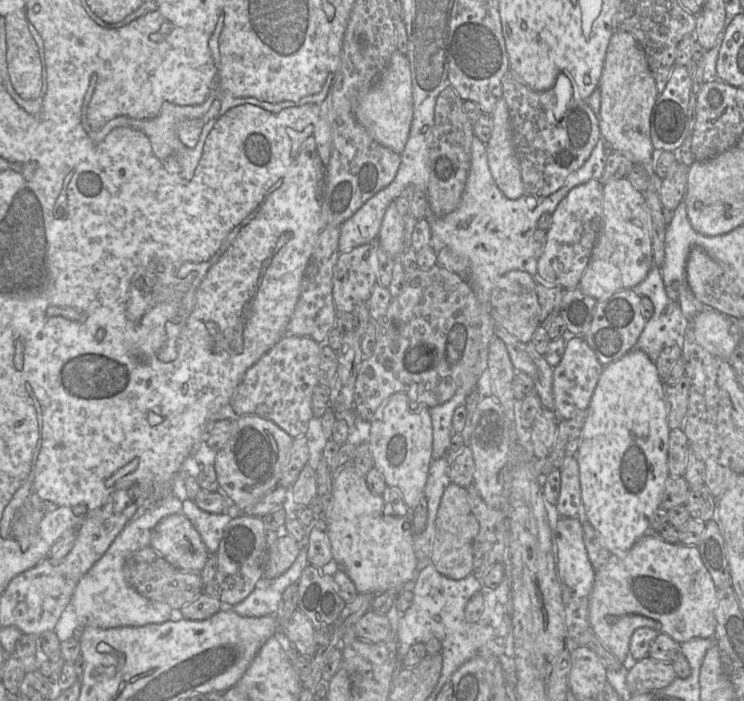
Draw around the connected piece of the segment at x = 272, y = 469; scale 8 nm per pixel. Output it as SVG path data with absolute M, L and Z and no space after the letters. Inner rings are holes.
M258 415L240 416L229 441L216 454L214 468L222 493L240 510L257 503L280 485L294 438L273 421Z

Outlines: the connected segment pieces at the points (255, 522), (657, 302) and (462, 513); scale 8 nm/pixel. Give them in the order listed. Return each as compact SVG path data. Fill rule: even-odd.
M240 514L233 517L225 528L217 552L218 568L215 579L221 587L221 603L232 606L243 601L264 577L268 561L266 529L262 517Z
M654 265L646 278L632 290L641 297L648 297L654 307L653 315L646 320L643 331L633 349L644 351L650 360L655 363L664 347L681 344L684 330L688 327L689 321L683 318L679 303L668 298L660 267Z
M450 483L446 488L436 517L436 536L430 563L442 575L461 580L473 572L473 542L479 532L479 522L472 513L467 488Z

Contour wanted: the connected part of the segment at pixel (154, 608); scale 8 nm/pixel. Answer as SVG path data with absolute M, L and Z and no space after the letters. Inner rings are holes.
M171 493L158 500L156 504L152 504L143 513L139 513L116 537L105 554L80 579L70 601L80 628L141 627L164 623L172 619L176 612L180 612L165 603L151 601L141 596L125 580L124 565L134 552L150 547L152 532L161 519L171 514L183 514L182 502Z

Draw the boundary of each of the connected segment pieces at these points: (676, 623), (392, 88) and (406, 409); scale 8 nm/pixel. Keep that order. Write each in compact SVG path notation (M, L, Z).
M650 531L624 554L610 554L603 568L595 572L589 600L589 623L592 631L621 663L629 654L633 632L650 627L670 636L679 644L692 638L713 638L716 629L717 588L694 545L668 543Z
M399 51L392 54L379 79L356 103L356 118L377 142L401 155L413 118L411 71L405 54Z
M396 392L379 407L377 416L371 422L369 447L374 460L374 467L383 474L386 484L398 488L409 510L414 510L425 496L425 485L432 462L433 426L430 408L418 403L416 409L412 409L411 396L414 395Z

